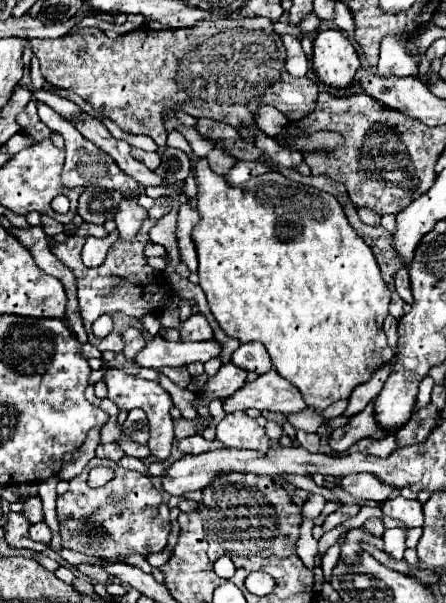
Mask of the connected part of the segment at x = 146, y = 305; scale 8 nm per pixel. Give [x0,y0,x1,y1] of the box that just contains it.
[50,219,166,351]

